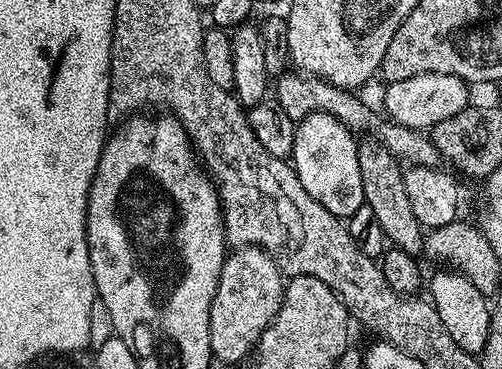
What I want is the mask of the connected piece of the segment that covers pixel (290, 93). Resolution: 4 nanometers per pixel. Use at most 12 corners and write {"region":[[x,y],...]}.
{"region":[[284,71],[273,100],[291,120],[314,112],[371,131],[400,162],[434,168],[430,135],[375,113],[351,90]]}

